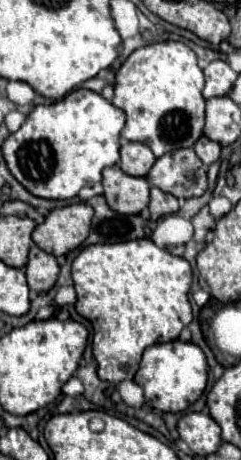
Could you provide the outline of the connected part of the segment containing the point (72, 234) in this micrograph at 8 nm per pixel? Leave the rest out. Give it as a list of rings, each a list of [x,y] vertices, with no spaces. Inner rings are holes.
[[[71,204],[55,208],[45,222],[33,230],[33,242],[53,256],[69,254],[89,236],[93,208],[89,204]]]

